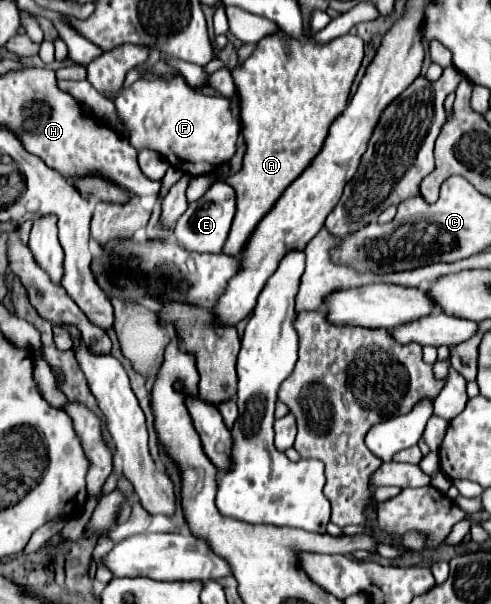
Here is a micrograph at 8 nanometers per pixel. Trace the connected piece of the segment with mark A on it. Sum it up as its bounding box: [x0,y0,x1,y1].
[221,33,363,257]

